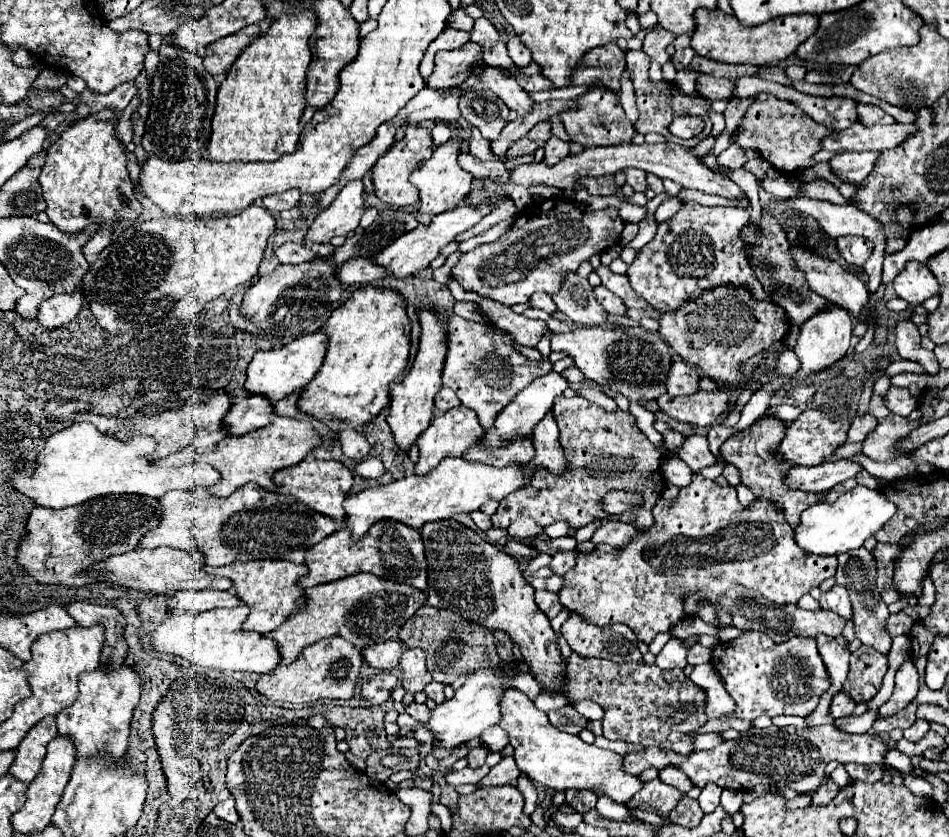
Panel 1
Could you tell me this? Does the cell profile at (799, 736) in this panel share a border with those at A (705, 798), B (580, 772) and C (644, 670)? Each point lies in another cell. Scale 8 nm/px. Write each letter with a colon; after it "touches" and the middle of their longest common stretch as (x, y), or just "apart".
A: touches (714, 783)
B: touches (626, 770)
C: touches (669, 749)

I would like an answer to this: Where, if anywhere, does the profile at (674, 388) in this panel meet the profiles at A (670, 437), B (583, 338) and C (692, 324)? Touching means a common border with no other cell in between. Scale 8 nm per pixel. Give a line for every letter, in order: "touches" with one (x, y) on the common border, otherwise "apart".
A: apart
B: touches (667, 374)
C: touches (691, 364)

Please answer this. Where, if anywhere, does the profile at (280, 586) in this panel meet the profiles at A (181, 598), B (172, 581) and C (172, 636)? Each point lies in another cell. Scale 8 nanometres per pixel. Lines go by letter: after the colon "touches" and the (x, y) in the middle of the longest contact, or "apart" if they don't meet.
A: touches (238, 596)
B: touches (219, 575)
C: touches (245, 621)

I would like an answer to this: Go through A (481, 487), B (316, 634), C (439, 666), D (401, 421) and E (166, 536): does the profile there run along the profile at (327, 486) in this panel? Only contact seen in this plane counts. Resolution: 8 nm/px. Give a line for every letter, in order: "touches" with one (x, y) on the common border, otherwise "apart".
A: touches (344, 508)
B: apart
C: apart
D: apart
E: touches (309, 506)

